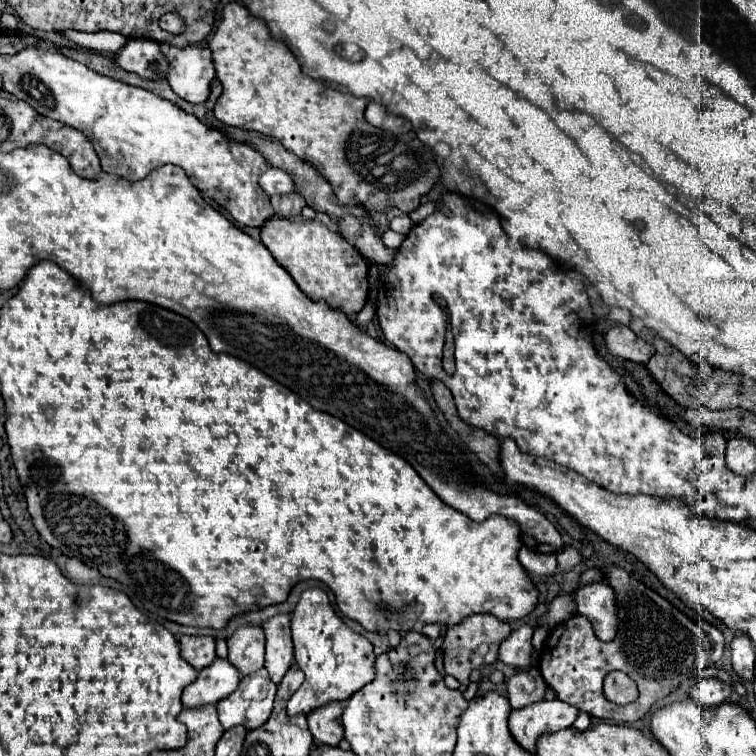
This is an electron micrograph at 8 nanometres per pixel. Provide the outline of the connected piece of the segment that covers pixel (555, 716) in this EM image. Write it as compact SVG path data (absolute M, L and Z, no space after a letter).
M559 699L555 701L539 701L533 705L527 705L523 709L511 711L509 717L509 729L513 739L527 751L535 753L535 743L541 735L555 733L561 729L567 729L577 719L579 711L563 703Z

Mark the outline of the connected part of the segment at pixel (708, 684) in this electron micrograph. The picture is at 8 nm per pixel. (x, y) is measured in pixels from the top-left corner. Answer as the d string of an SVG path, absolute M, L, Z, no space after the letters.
M703 679L691 689L691 697L705 707L713 707L729 701L731 693L733 693L731 685L719 679Z

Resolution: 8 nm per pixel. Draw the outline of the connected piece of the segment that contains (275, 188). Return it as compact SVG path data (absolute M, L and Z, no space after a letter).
M269 167L269 169L261 175L259 185L261 185L261 189L263 189L267 195L291 193L291 191L293 191L293 179L291 179L285 171L275 169L275 167Z

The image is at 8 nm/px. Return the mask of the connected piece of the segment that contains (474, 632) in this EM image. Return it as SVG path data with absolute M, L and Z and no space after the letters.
M471 615L465 623L449 627L445 641L443 641L443 655L445 655L445 673L453 675L461 685L469 685L469 675L473 669L491 665L497 661L497 651L503 639L511 635L509 623L497 621L493 615Z

